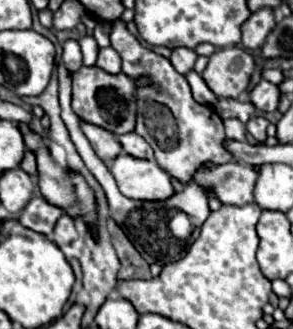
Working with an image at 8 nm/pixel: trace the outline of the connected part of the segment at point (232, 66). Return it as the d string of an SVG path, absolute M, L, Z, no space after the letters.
M239 46L219 48L203 70L203 80L217 98L241 98L255 68L253 56Z

